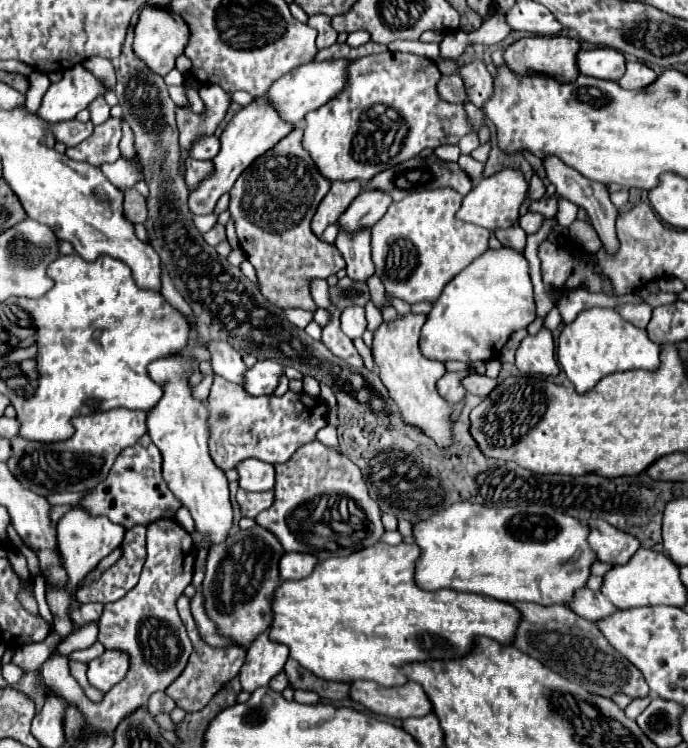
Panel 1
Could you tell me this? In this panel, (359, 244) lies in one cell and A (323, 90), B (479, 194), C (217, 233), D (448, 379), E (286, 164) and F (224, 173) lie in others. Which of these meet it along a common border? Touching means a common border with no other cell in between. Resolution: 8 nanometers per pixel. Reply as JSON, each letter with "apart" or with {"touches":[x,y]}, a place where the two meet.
{"A":"apart","B":"apart","C":"apart","D":"apart","E":{"touches":[341,253]},"F":"apart"}

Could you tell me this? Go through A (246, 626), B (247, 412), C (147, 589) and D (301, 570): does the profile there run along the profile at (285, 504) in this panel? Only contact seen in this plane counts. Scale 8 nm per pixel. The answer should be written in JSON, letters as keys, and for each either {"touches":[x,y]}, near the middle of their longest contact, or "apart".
{"A":{"touches":[272,533]},"B":{"touches":[294,452]},"C":"apart","D":{"touches":[304,552]}}

